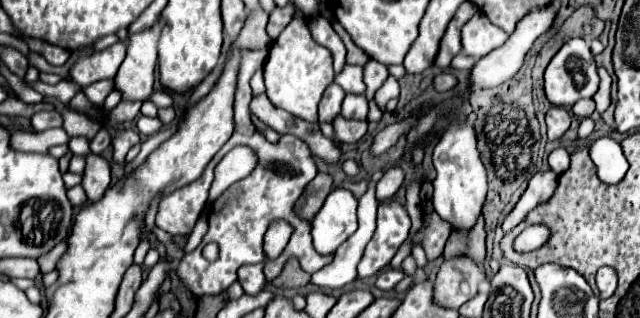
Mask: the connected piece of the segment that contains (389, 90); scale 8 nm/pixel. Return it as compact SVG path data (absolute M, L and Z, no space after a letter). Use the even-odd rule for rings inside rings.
M390 76L386 82L384 82L384 86L376 92L376 96L374 96L374 102L378 104L378 108L384 112L384 106L388 104L388 100L392 100L392 98L398 98L398 94L400 94L400 88L398 88L398 82L394 80L394 76Z

